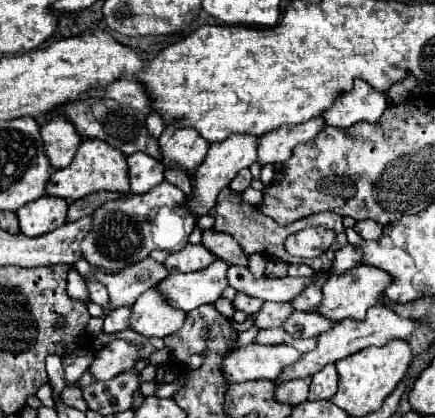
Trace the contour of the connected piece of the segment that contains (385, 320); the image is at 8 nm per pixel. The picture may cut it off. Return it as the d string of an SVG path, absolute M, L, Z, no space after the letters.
M375 304L371 306L371 310L367 310L363 320L357 318L343 318L339 320L333 328L329 328L327 332L321 332L317 336L317 346L311 352L305 352L299 362L295 362L295 366L287 366L287 370L283 370L283 378L277 378L275 384L281 382L289 382L289 380L297 380L297 378L307 378L313 376L315 372L319 372L325 364L329 362L337 362L341 358L347 358L351 354L355 354L357 350L363 350L367 346L385 346L391 340L405 340L419 324L413 320L405 320L399 318L395 312L391 312L391 308L383 306L383 304Z

